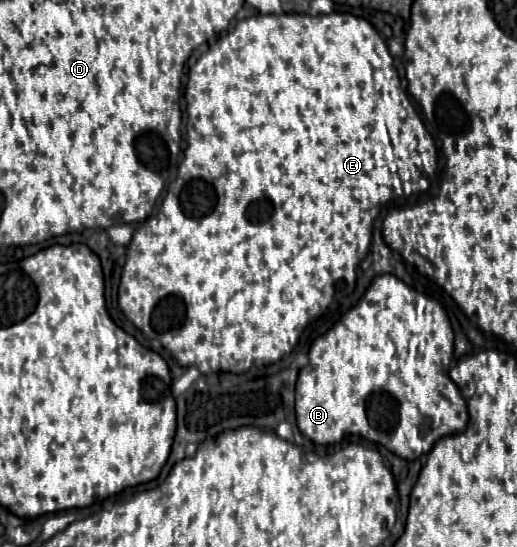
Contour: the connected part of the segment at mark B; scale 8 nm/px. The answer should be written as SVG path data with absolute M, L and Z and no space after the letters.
M392 274L376 276L360 302L310 346L308 366L300 370L295 387L300 432L316 444L336 444L348 434L358 434L406 460L420 458L436 440L462 432L468 424L466 400L448 376L452 344L450 320L436 298L412 290Z

